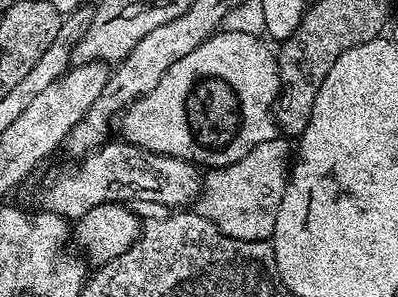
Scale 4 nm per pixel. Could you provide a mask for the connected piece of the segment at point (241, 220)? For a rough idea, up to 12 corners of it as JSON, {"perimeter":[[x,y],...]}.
{"perimeter":[[275,136],[207,169],[202,217],[231,242],[266,242],[291,143]]}

